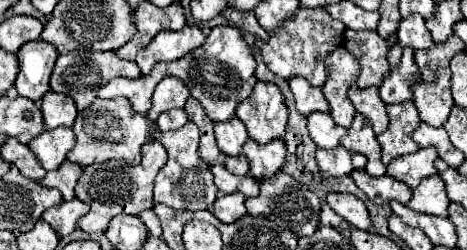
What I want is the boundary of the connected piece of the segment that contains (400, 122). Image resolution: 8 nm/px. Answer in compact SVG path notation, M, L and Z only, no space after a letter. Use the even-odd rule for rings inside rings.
M413 100L401 104L387 104L387 114L389 114L389 128L377 136L383 150L383 164L389 164L393 158L413 154L419 150L419 146L411 138L411 134L421 124Z

